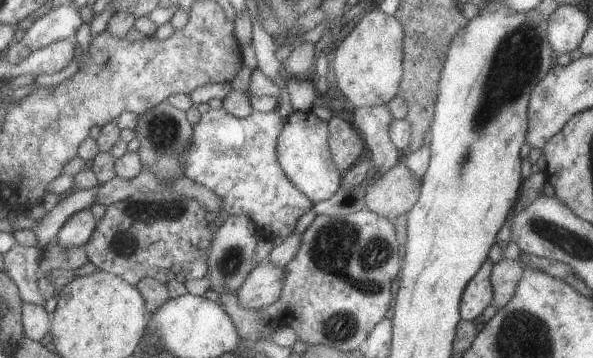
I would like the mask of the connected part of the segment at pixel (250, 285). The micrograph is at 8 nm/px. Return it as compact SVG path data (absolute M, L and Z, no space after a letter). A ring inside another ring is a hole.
M263 261L257 263L236 289L236 296L243 309L259 310L278 300L281 286L282 268Z

